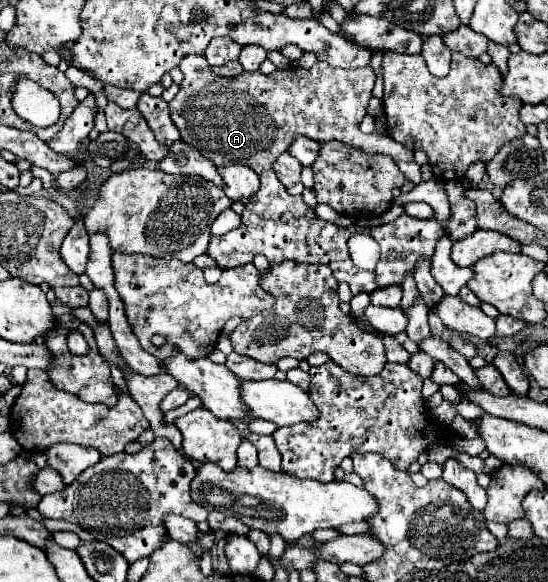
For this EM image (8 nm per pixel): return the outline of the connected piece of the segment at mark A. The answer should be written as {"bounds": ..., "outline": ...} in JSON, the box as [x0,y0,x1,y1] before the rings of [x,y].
{"bounds":[169,57,421,185],"outline":[[[185,57],[179,65],[185,79],[181,83],[179,93],[175,99],[169,102],[170,116],[175,127],[181,133],[181,139],[189,145],[193,145],[203,157],[207,157],[215,165],[227,165],[227,163],[243,163],[255,169],[255,173],[267,171],[273,167],[279,153],[287,151],[291,147],[291,141],[295,135],[309,137],[313,141],[343,141],[345,145],[351,145],[355,149],[363,149],[363,153],[383,153],[389,155],[397,167],[405,173],[409,181],[415,185],[421,181],[419,165],[413,159],[413,153],[399,145],[389,135],[365,134],[359,131],[361,119],[367,115],[367,103],[371,99],[371,89],[375,85],[375,73],[371,67],[367,69],[341,69],[331,67],[327,63],[317,61],[309,71],[301,67],[289,67],[289,69],[275,69],[271,75],[265,75],[261,71],[255,73],[239,73],[235,77],[217,77],[211,69],[205,57]]]}

